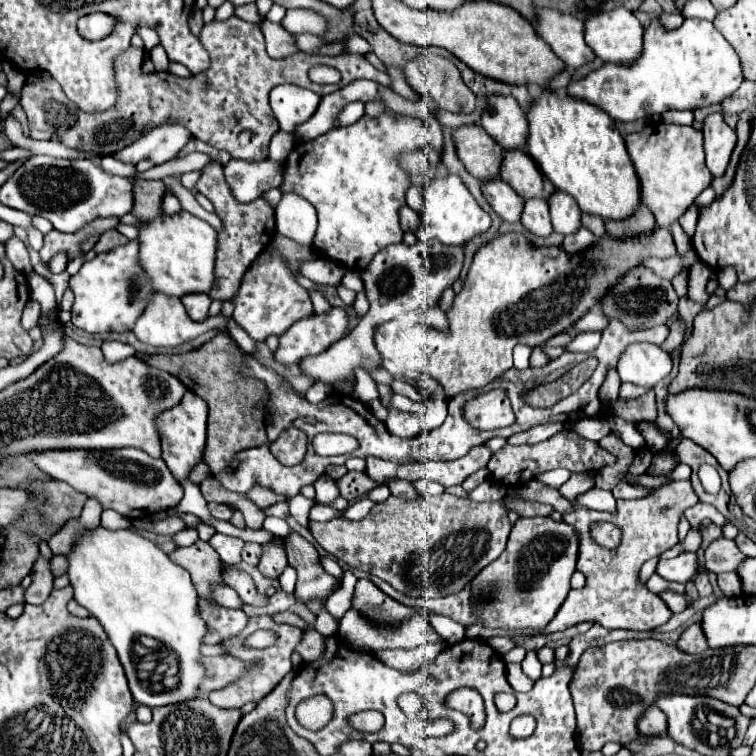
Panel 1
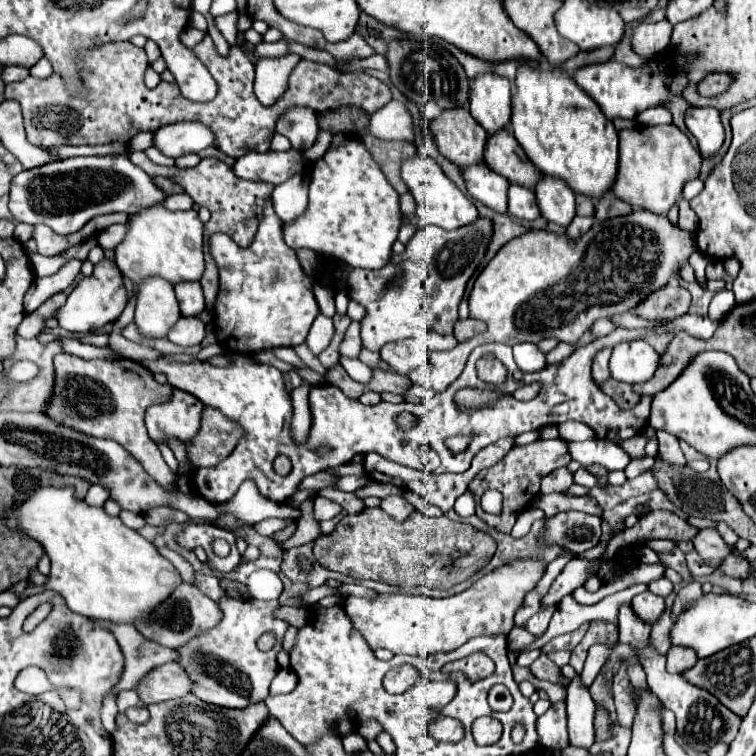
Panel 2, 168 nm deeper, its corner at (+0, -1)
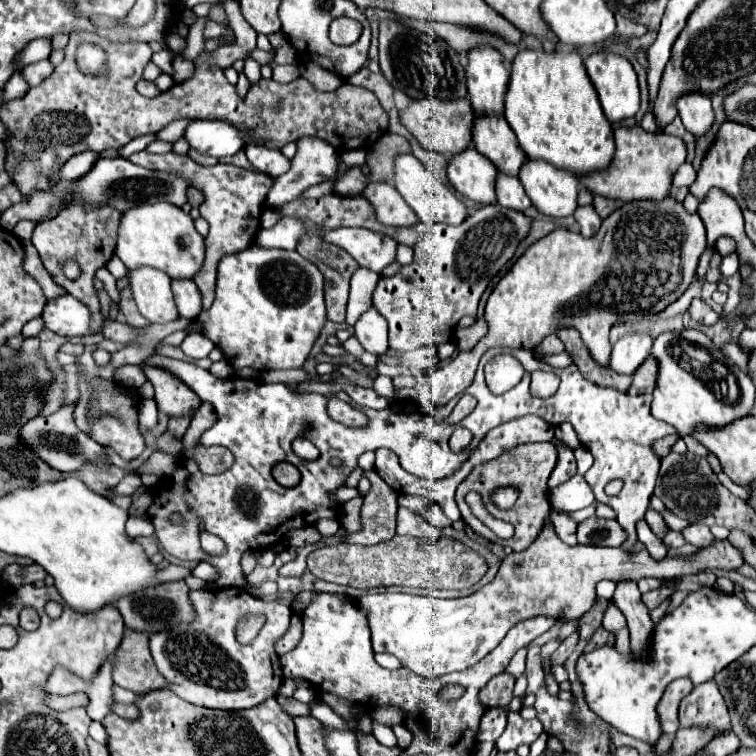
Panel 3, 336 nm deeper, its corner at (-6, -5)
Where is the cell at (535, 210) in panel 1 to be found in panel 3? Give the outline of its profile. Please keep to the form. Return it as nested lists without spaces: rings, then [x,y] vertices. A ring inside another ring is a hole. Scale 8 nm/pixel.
[[[498,172],[498,178],[496,178],[496,202],[504,208],[512,208],[518,212],[524,212],[532,204],[524,192],[520,180],[516,176],[508,176],[504,172]]]

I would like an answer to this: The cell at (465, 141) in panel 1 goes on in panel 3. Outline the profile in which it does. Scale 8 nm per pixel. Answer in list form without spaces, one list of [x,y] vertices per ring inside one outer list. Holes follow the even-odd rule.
[[[420,98],[410,100],[410,104],[400,110],[400,122],[424,148],[440,154],[458,154],[472,142],[470,128],[474,124],[474,110],[466,98],[458,98],[454,102],[444,102],[440,98]]]

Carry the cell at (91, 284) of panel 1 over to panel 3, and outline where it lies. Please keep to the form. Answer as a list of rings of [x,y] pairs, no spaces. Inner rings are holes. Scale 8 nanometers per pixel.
[[[70,294],[48,300],[40,316],[44,328],[60,336],[84,336],[90,332],[90,310]]]

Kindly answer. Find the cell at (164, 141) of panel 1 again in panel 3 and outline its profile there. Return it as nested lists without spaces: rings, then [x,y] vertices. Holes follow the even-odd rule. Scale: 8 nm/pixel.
[[[192,120],[184,134],[192,148],[216,158],[234,156],[244,148],[244,136],[238,126],[220,120]]]

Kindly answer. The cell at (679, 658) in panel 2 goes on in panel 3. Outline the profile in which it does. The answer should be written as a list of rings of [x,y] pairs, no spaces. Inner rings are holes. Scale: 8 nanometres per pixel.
[[[688,678],[674,680],[666,688],[660,704],[656,706],[656,712],[658,712],[660,726],[662,726],[664,734],[674,734],[678,730],[678,706],[680,706],[682,698],[692,692],[692,688],[694,688],[694,684]]]

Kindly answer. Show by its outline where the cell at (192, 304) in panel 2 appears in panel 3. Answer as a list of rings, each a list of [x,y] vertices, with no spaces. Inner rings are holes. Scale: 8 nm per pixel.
[[[172,280],[172,292],[180,318],[196,318],[200,314],[202,298],[198,286],[192,280]]]

